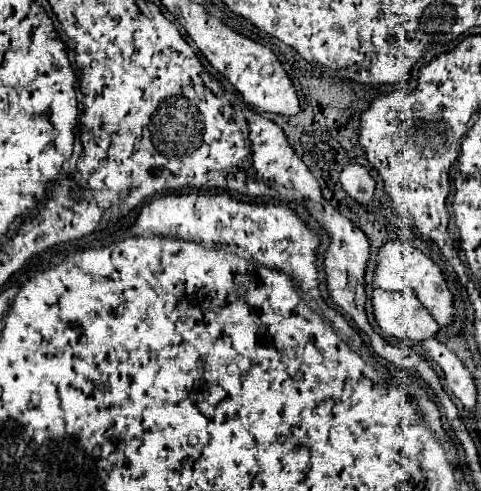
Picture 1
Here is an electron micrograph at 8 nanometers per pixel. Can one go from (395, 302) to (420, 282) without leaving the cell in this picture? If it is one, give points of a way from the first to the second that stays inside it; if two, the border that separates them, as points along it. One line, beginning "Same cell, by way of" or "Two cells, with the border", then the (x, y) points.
Two cells, with the border (374, 288), (397, 292), (403, 292), (407, 288), (412, 289), (412, 291), (415, 291), (418, 301), (434, 317), (439, 328)

